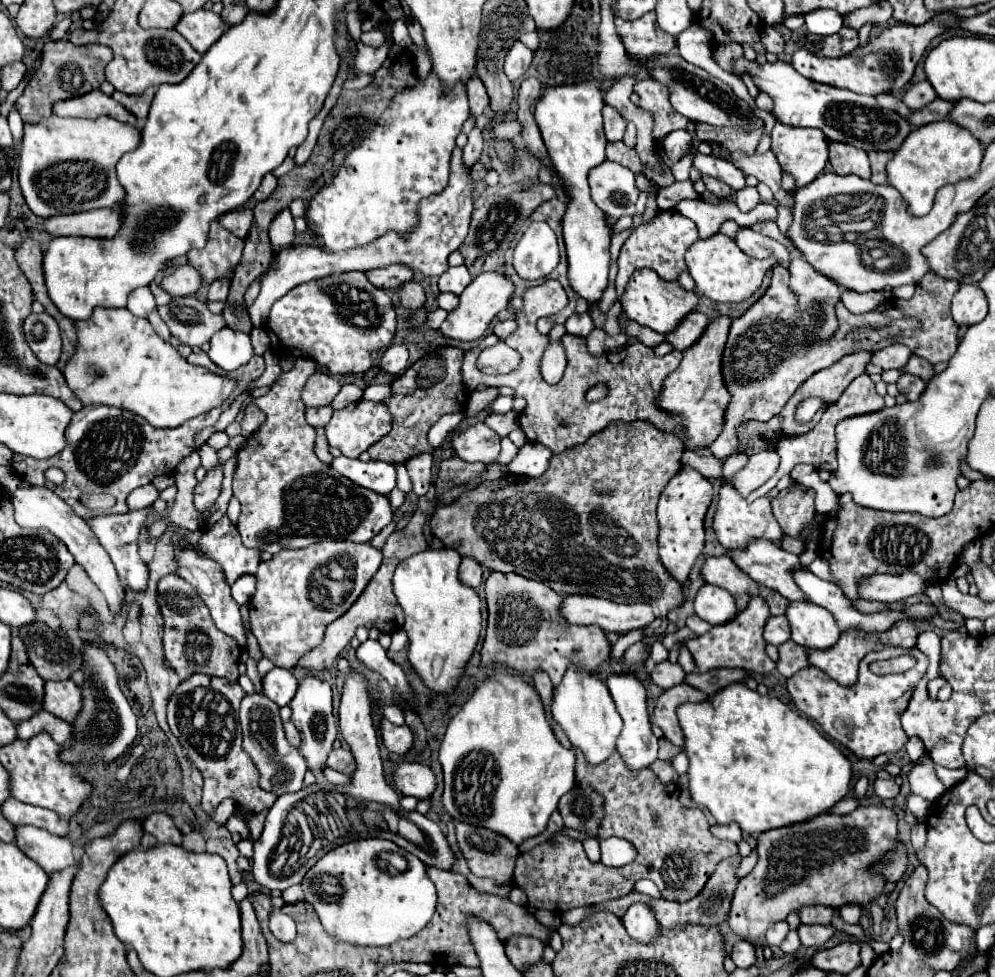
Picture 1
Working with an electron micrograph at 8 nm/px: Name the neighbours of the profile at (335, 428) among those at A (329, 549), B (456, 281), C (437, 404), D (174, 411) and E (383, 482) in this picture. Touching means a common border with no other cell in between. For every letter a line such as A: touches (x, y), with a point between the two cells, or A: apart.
A: apart
B: apart
C: touches (390, 426)
D: apart
E: touches (349, 456)

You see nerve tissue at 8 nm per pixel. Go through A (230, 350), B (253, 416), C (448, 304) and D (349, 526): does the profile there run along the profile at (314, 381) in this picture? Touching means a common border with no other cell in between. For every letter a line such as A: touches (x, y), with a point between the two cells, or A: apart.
A: apart
B: apart
C: apart
D: touches (303, 388)

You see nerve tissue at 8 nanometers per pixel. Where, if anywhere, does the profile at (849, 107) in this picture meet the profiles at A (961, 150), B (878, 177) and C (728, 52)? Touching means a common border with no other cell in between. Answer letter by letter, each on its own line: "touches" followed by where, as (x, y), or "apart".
A: touches (904, 140)
B: touches (881, 151)
C: touches (734, 61)

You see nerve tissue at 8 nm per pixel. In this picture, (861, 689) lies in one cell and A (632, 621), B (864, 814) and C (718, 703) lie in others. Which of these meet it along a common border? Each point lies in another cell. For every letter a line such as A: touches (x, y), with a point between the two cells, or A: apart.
A: apart
B: apart
C: touches (816, 725)

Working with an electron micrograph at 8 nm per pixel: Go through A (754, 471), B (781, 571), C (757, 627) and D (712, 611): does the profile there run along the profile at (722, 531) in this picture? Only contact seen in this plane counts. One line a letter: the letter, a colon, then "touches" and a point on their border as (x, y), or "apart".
A: touches (736, 488)
B: touches (754, 539)
C: apart
D: apart

